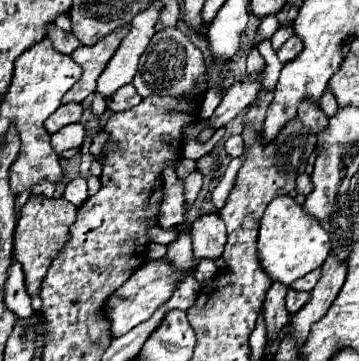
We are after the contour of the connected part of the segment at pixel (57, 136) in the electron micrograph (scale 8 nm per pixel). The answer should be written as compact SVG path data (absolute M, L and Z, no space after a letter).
M80 122L70 124L70 126L64 126L64 128L60 128L58 132L54 132L50 136L52 150L56 154L62 154L68 148L80 148L80 144L84 140L84 134L86 134L86 128Z

